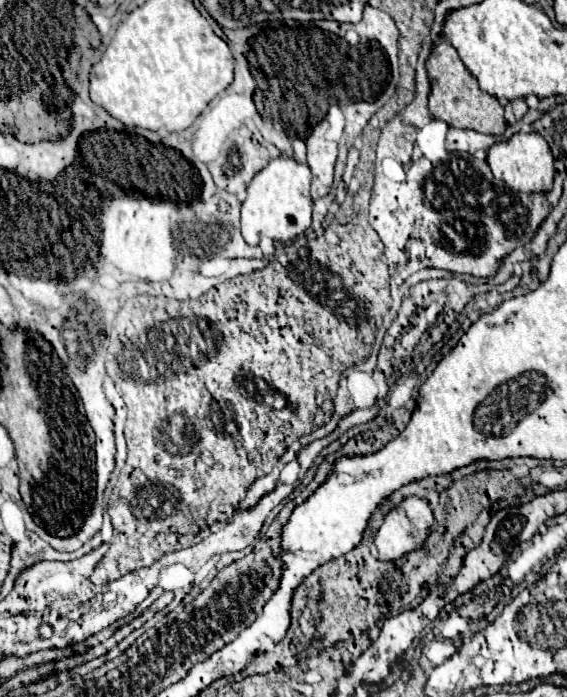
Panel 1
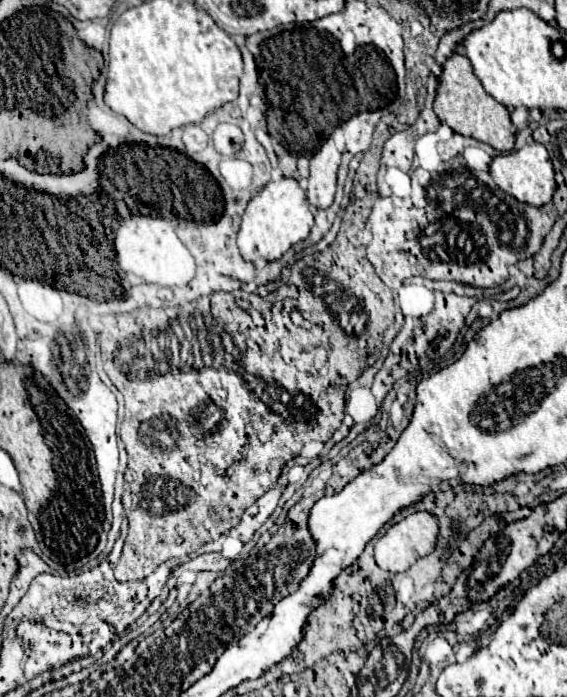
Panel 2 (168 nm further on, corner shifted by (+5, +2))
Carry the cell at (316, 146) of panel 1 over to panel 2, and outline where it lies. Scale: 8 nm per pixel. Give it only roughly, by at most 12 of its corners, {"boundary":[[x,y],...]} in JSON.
{"boundary":[[328,138],[310,158],[308,202],[330,208],[340,152]]}

